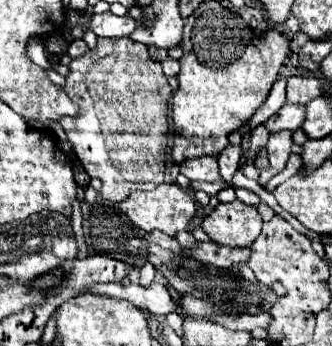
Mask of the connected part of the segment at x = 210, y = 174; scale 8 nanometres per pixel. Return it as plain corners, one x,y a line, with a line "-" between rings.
215,157
189,159
181,165
181,173
185,177
189,177
191,181
217,181
217,179
221,179

